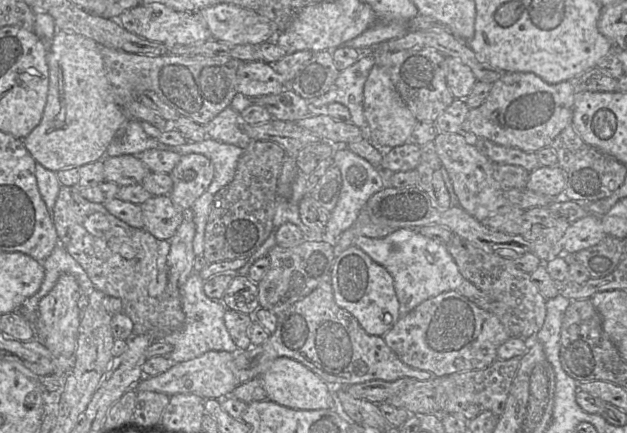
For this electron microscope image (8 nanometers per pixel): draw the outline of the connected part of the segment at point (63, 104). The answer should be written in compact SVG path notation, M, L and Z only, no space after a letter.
M57 30L47 53L49 89L39 124L23 139L36 162L57 172L103 159L116 132L129 118L113 97L100 45L93 39Z

